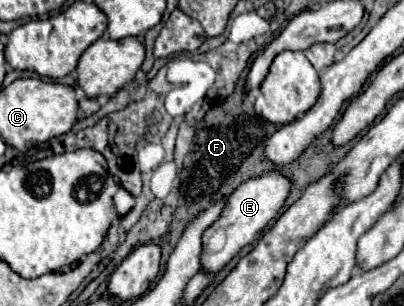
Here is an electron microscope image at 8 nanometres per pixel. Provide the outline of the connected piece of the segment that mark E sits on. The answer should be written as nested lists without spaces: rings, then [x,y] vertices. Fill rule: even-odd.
[[[278,171],[262,175],[258,179],[250,179],[242,183],[224,203],[220,217],[202,233],[202,255],[200,269],[208,275],[218,273],[242,247],[252,245],[258,233],[280,213],[290,191],[290,181],[282,177]]]

